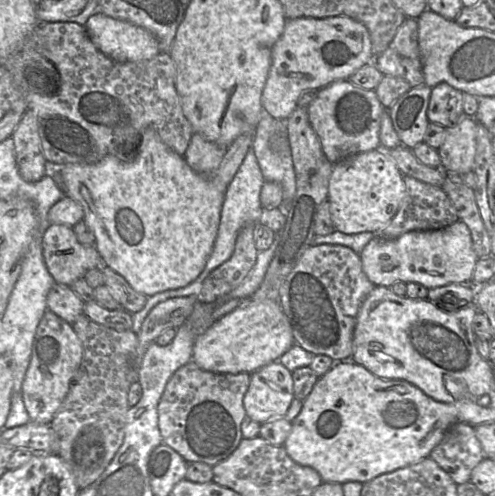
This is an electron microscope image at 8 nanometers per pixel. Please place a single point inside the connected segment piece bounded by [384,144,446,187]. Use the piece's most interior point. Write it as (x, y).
(407, 163)

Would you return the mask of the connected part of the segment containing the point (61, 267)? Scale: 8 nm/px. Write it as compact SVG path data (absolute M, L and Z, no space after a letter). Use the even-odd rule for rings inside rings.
M50 224L43 234L42 250L46 267L58 284L70 286L88 270L103 266L96 247L80 243L68 225Z

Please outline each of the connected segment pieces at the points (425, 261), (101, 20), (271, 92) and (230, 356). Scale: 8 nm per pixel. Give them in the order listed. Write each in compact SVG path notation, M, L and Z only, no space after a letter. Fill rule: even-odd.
M460 219L442 229L410 231L394 239L377 235L364 247L360 259L363 271L375 286L391 287L396 282L414 282L428 289L449 284L472 284L475 265L478 261L473 250L470 230Z
M101 12L91 15L85 27L93 44L116 62L150 60L161 52L149 31Z
M349 17L286 19L284 31L272 48L262 106L274 118L286 120L299 106L298 98L302 91L322 89L335 81L348 80L374 58L368 30Z
M251 300L221 319L198 336L193 346L193 361L203 370L219 374L254 373L278 361L296 342L291 325L277 300Z

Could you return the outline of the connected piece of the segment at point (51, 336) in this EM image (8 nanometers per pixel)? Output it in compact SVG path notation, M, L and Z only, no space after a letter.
M47 310L41 319L33 342L32 355L22 395L30 422L50 424L64 401L83 358L82 342L72 324Z

